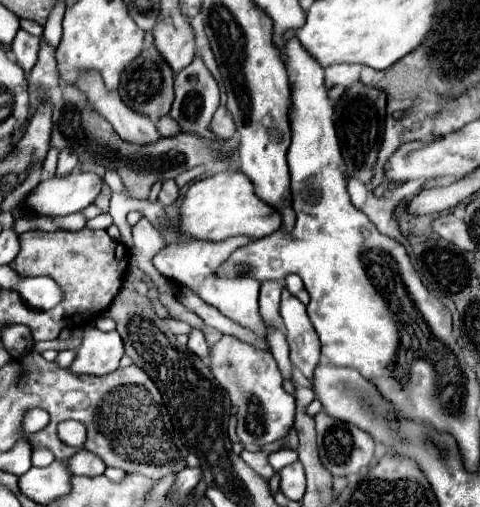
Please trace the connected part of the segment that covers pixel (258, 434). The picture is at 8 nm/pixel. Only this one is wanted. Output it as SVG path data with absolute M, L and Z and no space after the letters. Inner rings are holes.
M223 336L211 348L209 366L215 380L227 390L231 404L239 408L237 436L243 444L265 446L287 436L295 418L295 398L283 390L283 376L271 352L245 344L235 336Z

